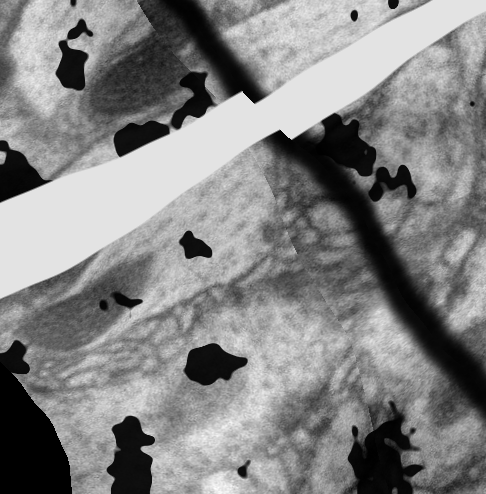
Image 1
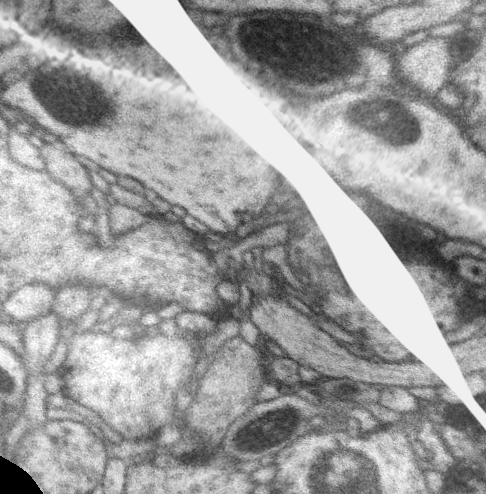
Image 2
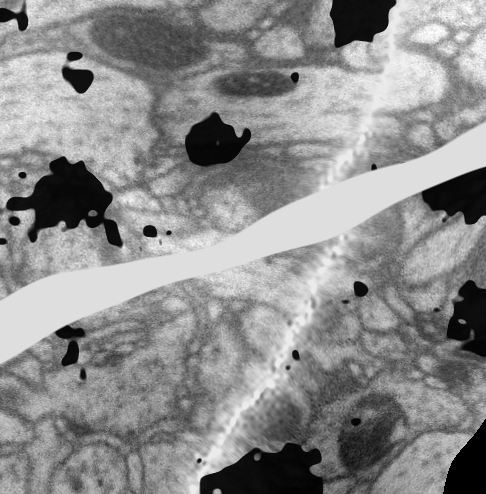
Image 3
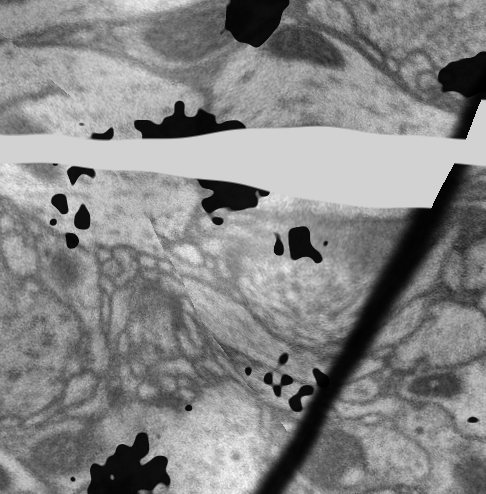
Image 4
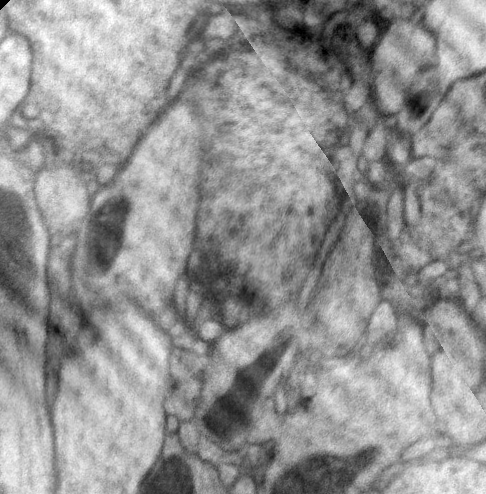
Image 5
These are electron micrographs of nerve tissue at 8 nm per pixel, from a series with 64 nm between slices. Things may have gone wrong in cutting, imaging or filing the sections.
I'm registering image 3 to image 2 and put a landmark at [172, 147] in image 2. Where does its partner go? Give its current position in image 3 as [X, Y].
[59, 108]

